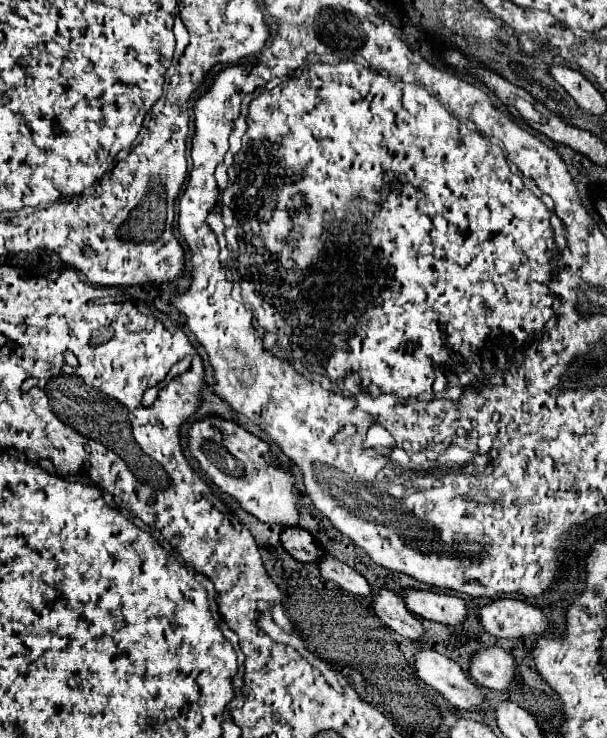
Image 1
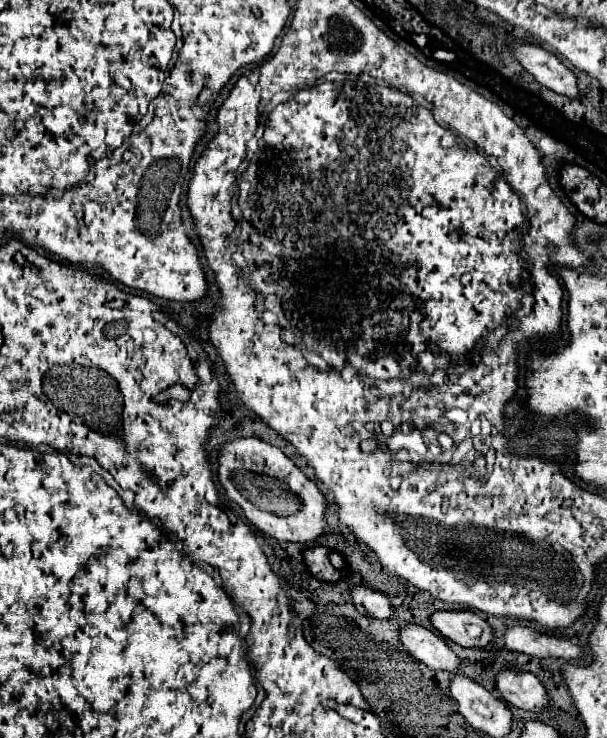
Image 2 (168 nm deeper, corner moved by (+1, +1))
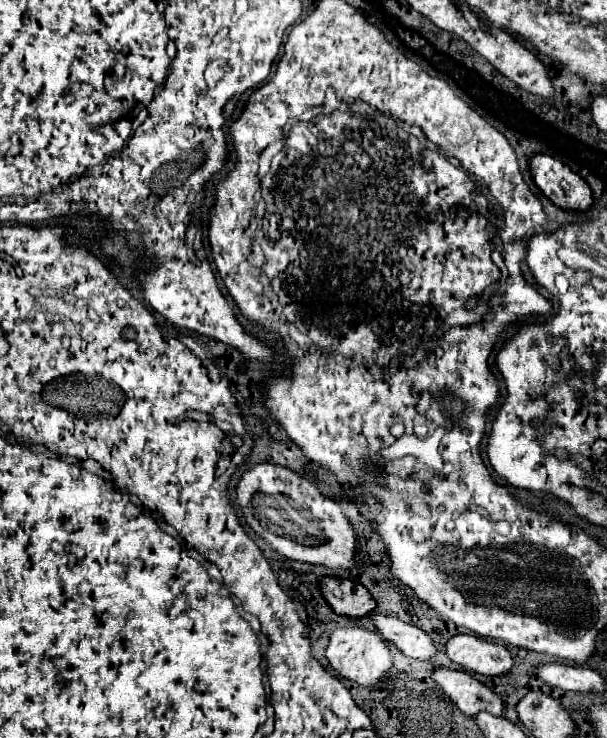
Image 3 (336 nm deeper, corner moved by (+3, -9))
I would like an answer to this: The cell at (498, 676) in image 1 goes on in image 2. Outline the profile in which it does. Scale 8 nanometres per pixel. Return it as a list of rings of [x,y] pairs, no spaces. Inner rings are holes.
[[[502,668],[496,676],[496,688],[500,696],[512,706],[532,712],[540,712],[548,706],[548,694],[544,686],[530,672]]]

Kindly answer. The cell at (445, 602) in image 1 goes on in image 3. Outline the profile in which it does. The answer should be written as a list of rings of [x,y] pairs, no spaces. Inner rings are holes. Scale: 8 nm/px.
[[[458,634],[446,642],[446,654],[468,672],[484,676],[506,676],[512,668],[512,656],[502,644],[478,636]]]

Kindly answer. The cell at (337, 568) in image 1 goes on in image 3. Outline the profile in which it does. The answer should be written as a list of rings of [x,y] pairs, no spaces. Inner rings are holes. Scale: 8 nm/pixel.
[[[370,614],[372,622],[376,624],[376,628],[380,630],[382,638],[390,644],[394,644],[396,648],[400,648],[408,658],[420,660],[420,662],[432,662],[436,656],[436,646],[432,642],[432,638],[422,632],[420,628],[406,624],[398,618],[392,616],[382,616],[382,614]]]

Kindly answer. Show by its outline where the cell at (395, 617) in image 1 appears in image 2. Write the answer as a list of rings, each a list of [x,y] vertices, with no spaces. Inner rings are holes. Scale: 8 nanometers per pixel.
[[[406,622],[398,628],[400,642],[406,646],[406,650],[420,662],[424,662],[432,670],[448,670],[450,674],[458,672],[460,660],[456,654],[446,646],[444,638],[434,634],[432,630],[416,624]]]

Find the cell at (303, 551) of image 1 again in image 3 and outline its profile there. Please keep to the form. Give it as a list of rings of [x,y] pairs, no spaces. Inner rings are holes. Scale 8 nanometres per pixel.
[[[328,576],[322,580],[322,594],[330,608],[340,616],[364,618],[376,610],[376,602],[370,592],[354,580],[340,580]]]

